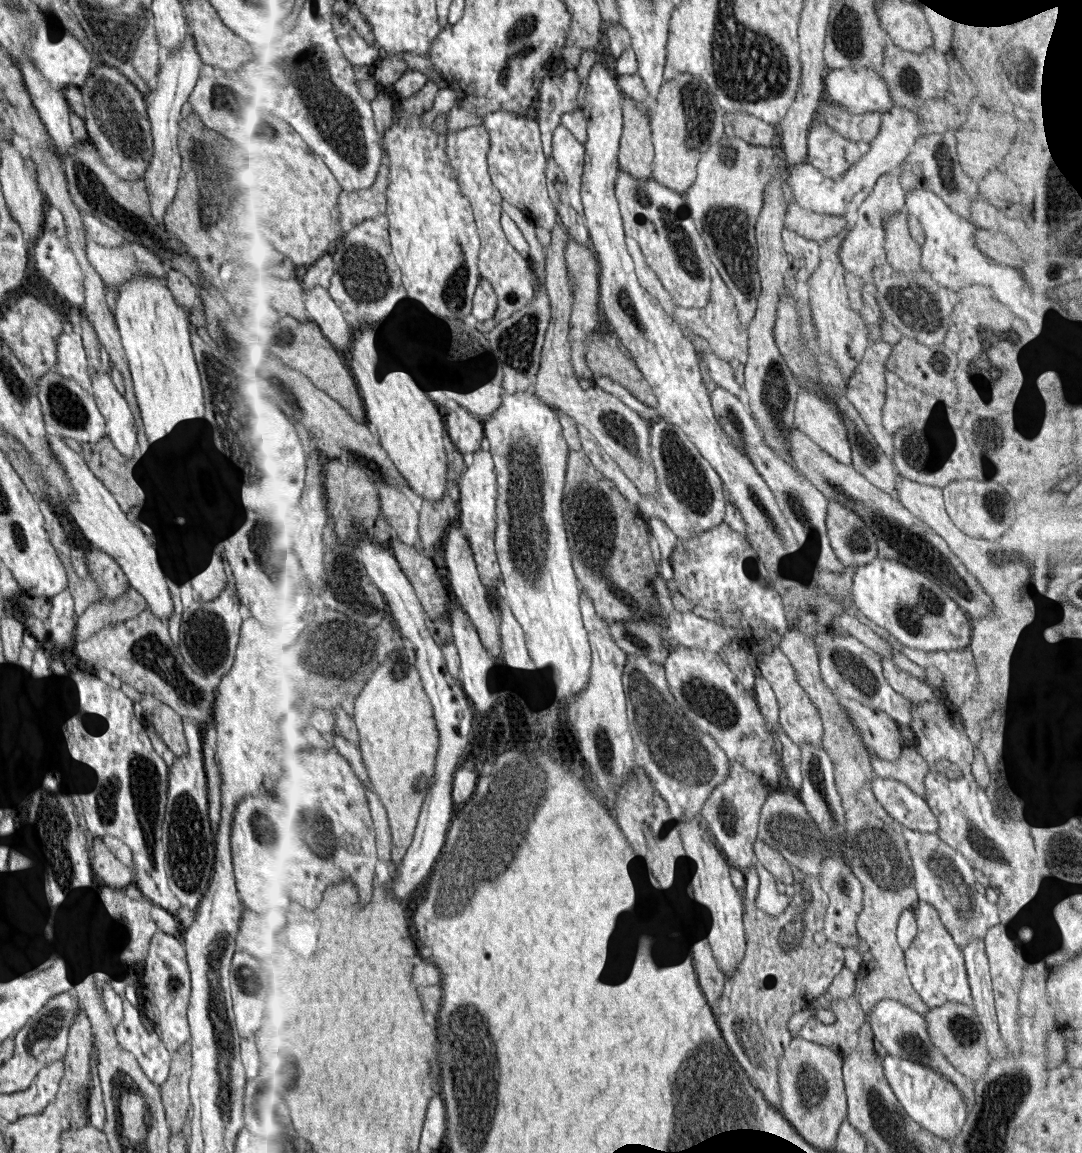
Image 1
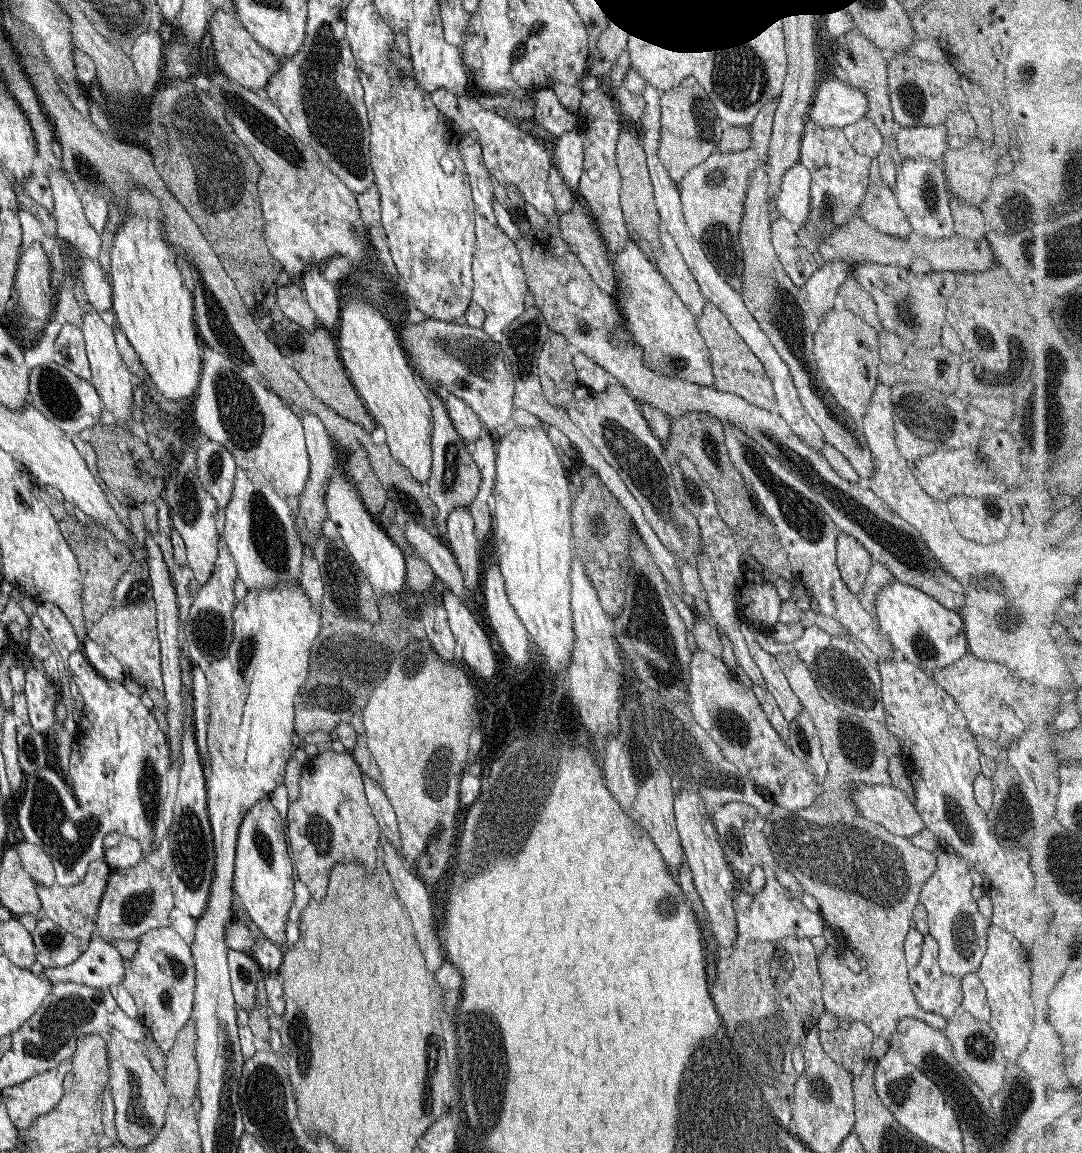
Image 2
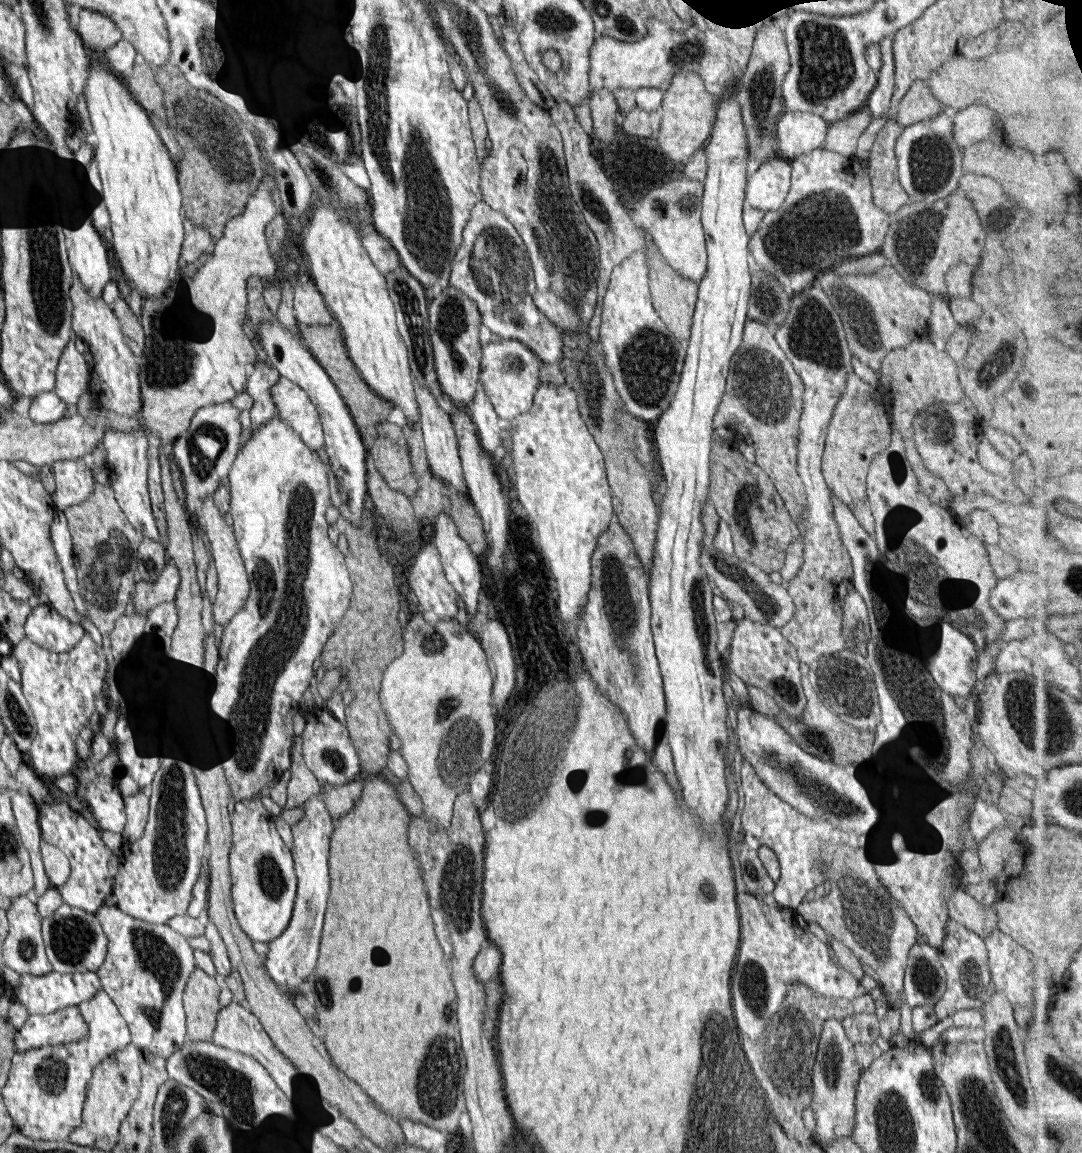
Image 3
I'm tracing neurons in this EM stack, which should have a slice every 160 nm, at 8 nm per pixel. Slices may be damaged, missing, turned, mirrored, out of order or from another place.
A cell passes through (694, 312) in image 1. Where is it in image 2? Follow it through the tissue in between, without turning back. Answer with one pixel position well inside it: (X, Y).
(736, 369)

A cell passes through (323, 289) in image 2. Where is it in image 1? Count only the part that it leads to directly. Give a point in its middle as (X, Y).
(322, 308)

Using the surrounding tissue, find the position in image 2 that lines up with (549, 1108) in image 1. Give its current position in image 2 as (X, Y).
(549, 1115)

